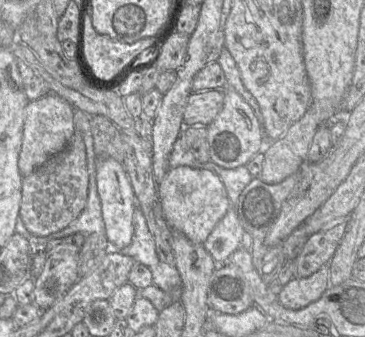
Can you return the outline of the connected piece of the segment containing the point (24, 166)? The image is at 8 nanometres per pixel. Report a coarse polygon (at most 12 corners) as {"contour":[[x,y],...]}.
{"contour":[[54,93],[25,107],[27,176],[66,148],[74,107]]}

